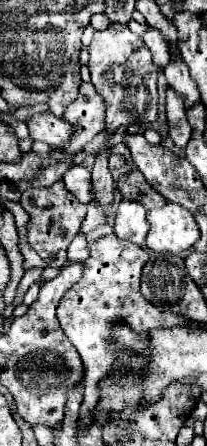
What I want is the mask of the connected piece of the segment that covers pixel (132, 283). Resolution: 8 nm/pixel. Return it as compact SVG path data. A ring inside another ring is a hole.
M115 235L101 237L93 243L89 243L87 247L89 247L91 255L83 261L85 273L81 275L81 281L77 281L65 293L65 297L61 299L61 303L57 307L57 319L61 323L61 329L67 335L67 339L75 345L75 349L79 351L79 355L83 359L83 367L85 367L85 379L83 379L85 399L81 405L81 425L83 427L93 421L91 413L99 401L99 385L97 383L113 371L115 363L121 363L121 361L129 361L133 365L141 363L139 355L133 355L133 353L113 347L113 335L109 333L113 319L121 317L125 321L125 325L129 325L135 333L147 333L151 329L163 329L163 327L175 327L175 325L187 323L185 317L157 311L157 307L147 303L147 299L141 295L141 291L139 291L141 271L143 271L145 263L149 261L149 255L143 247L129 243L129 241L121 241Z

